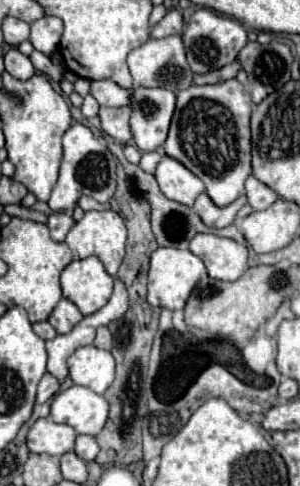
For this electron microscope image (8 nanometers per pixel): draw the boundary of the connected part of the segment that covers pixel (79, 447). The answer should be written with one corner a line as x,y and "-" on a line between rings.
77,435
75,441
75,453
83,459
83,461
93,461
99,453
99,445
95,441
95,437
91,435

